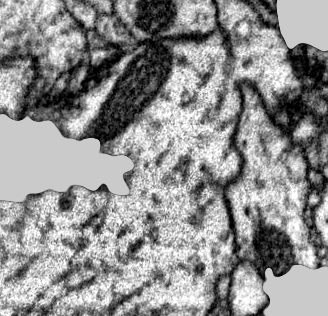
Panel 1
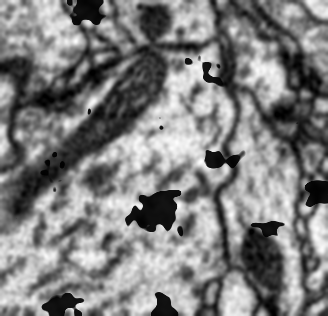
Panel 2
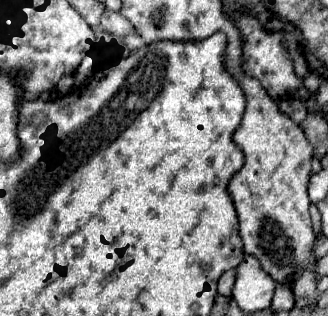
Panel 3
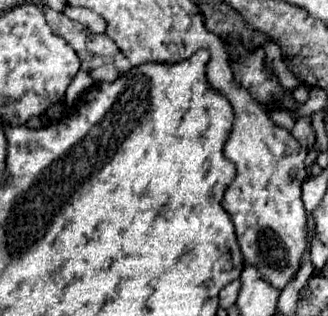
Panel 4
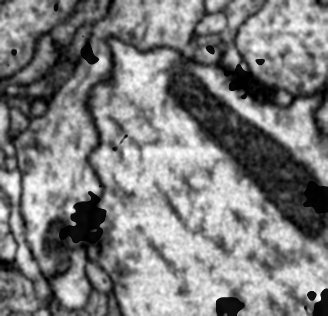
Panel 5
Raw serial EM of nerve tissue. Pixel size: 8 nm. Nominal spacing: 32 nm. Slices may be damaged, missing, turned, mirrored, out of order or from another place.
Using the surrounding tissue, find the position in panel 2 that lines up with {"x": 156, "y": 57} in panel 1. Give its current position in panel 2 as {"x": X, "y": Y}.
{"x": 154, "y": 61}

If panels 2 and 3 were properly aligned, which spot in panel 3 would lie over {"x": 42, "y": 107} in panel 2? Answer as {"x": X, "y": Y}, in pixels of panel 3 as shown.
{"x": 51, "y": 103}

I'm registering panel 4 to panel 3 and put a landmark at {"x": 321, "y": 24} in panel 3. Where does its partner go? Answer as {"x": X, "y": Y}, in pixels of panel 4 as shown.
{"x": 305, "y": 32}

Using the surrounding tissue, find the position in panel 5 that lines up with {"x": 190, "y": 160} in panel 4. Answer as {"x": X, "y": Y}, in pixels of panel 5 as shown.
{"x": 130, "y": 144}

